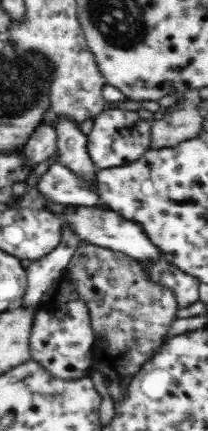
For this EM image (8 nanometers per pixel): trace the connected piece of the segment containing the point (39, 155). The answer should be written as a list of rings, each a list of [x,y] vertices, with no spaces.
[[[42,123],[34,128],[27,139],[25,157],[30,164],[39,164],[52,157],[57,152],[57,133],[55,127]]]

